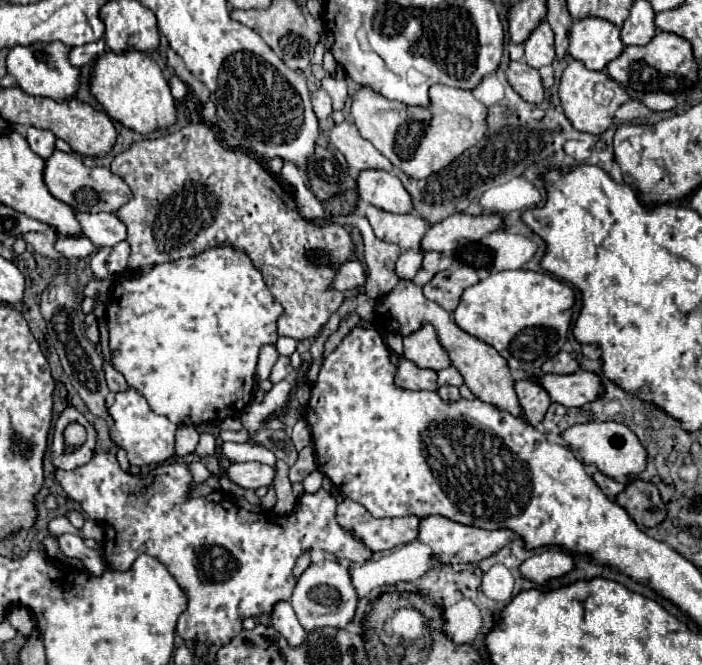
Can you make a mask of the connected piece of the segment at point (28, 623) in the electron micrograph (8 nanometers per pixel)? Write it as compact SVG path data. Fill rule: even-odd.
M12 608L6 618L24 636L30 636L32 630L34 630L34 626L36 626L34 620L32 620L32 616L30 616L30 612L26 608Z

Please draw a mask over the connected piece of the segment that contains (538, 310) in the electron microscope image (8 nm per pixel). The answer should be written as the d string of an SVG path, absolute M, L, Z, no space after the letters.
M506 270L466 288L454 320L464 332L496 348L510 370L538 374L544 360L550 360L568 338L572 304L574 292L566 282L532 270Z

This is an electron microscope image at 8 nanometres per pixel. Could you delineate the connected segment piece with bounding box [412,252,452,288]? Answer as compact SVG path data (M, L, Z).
M426 252L424 260L422 260L422 266L420 266L420 270L418 270L418 274L414 276L412 282L416 286L424 288L434 278L434 274L450 268L450 264L452 264L450 256L444 256L444 254L438 254L438 252Z

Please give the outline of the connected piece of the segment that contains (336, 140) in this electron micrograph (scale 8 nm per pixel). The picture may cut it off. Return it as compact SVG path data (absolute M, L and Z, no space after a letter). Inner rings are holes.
M350 122L336 124L330 130L330 142L332 146L344 154L348 166L356 172L366 168L378 168L378 170L392 170L392 164L388 158L384 158L368 140L364 140L356 126Z

